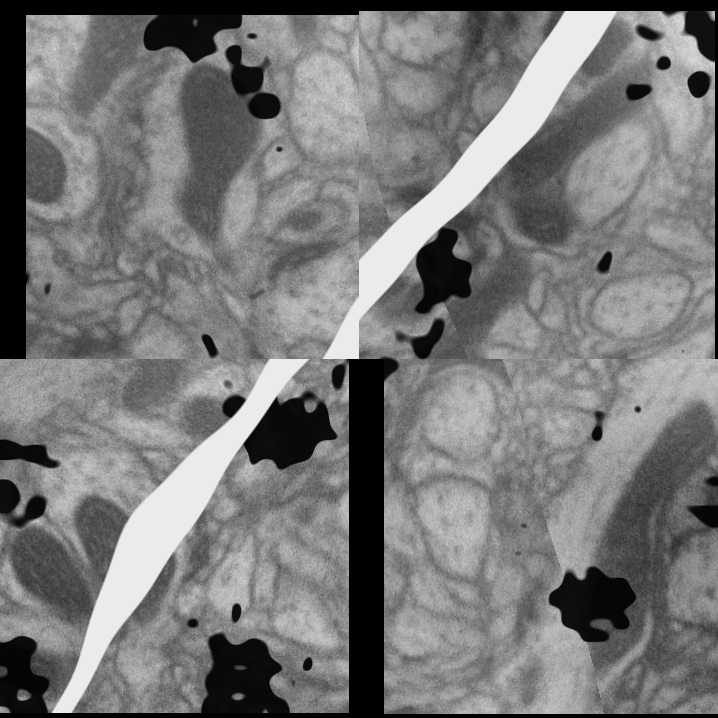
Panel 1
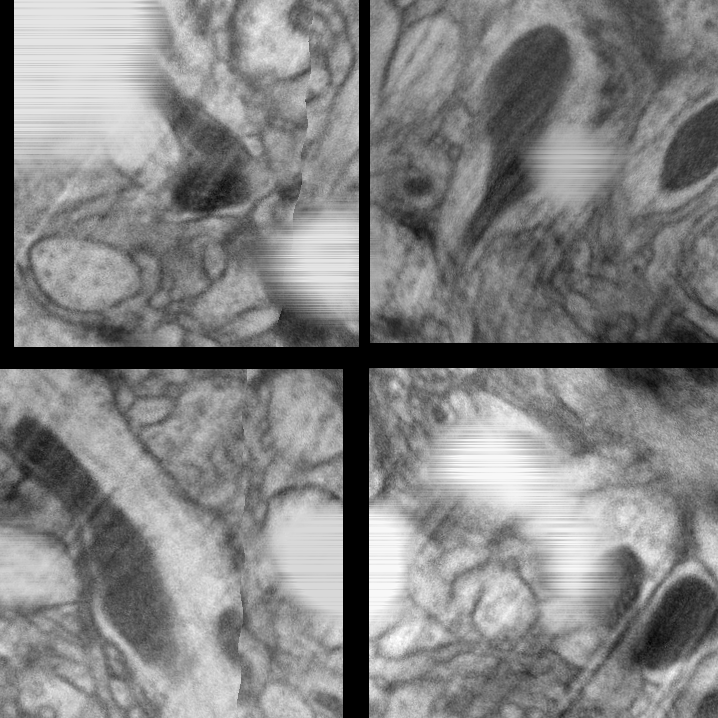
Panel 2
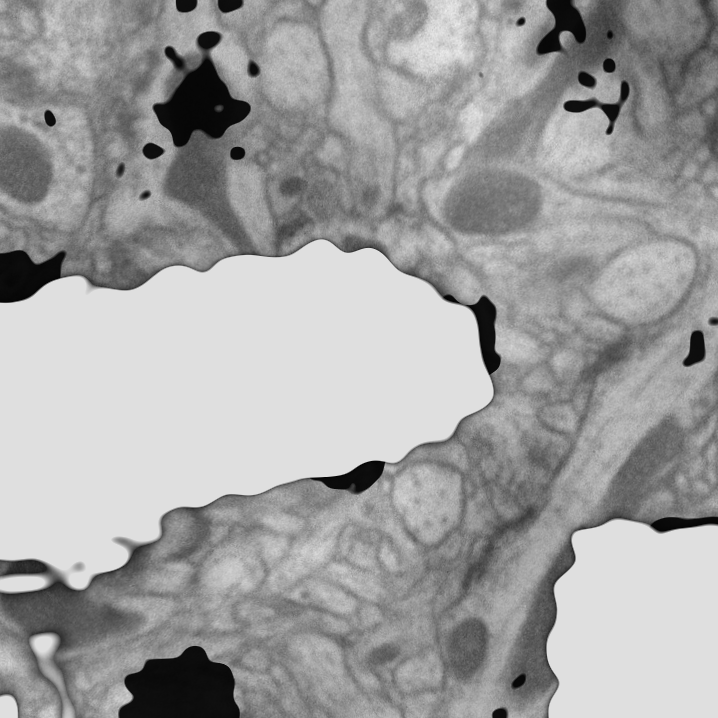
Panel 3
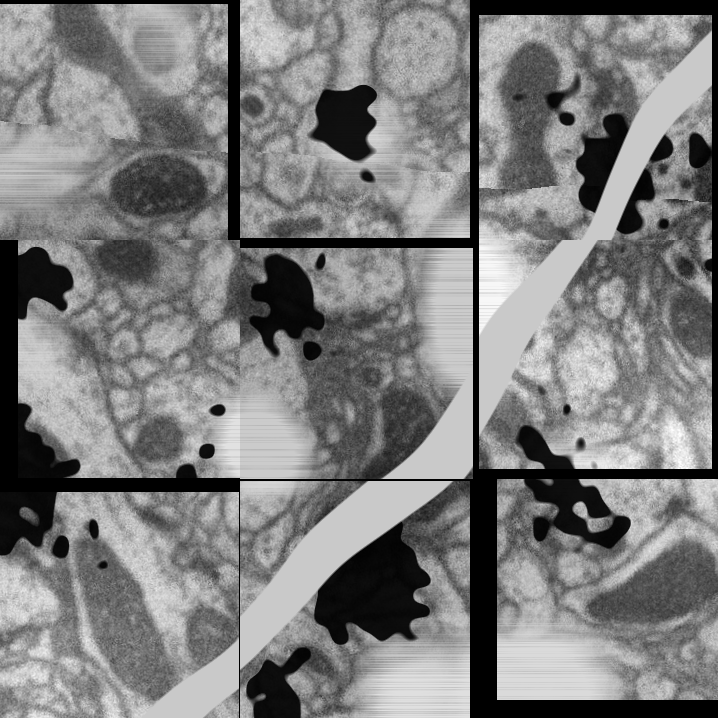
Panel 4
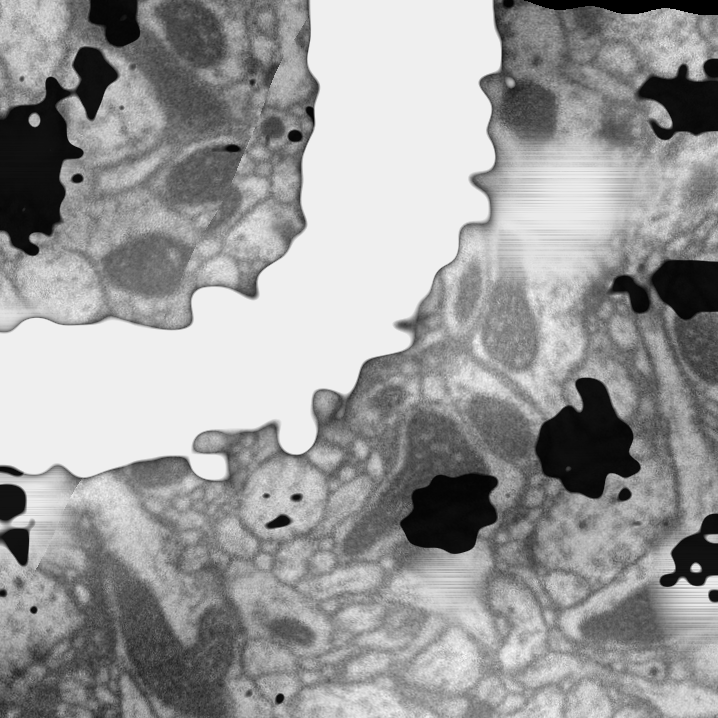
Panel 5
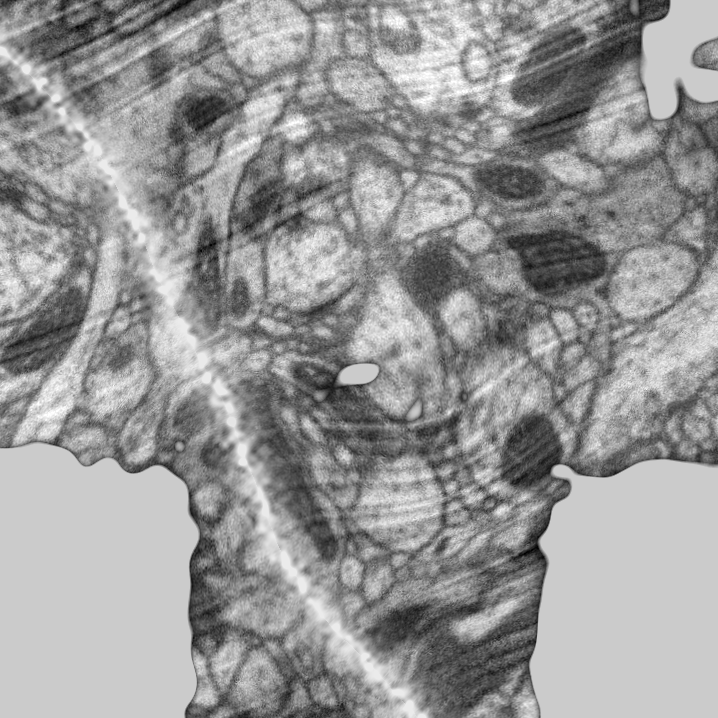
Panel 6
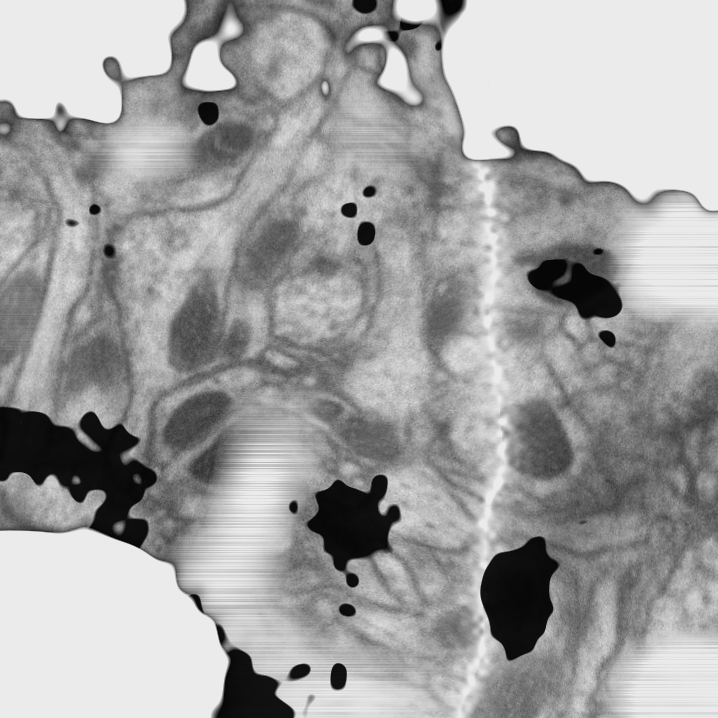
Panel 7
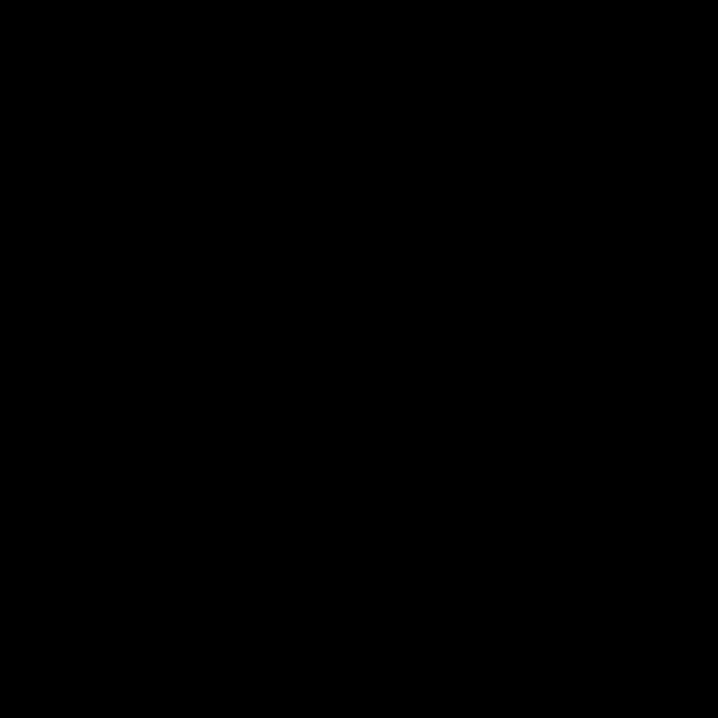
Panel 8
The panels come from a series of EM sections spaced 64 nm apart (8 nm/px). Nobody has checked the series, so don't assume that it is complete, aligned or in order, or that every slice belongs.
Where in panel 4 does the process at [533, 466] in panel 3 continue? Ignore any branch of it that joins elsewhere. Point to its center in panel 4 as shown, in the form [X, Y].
[183, 413]

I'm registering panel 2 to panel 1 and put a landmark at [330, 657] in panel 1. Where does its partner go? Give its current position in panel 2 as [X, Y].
[389, 657]

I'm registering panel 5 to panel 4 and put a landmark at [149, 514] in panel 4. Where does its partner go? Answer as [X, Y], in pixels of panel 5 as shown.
[168, 518]

